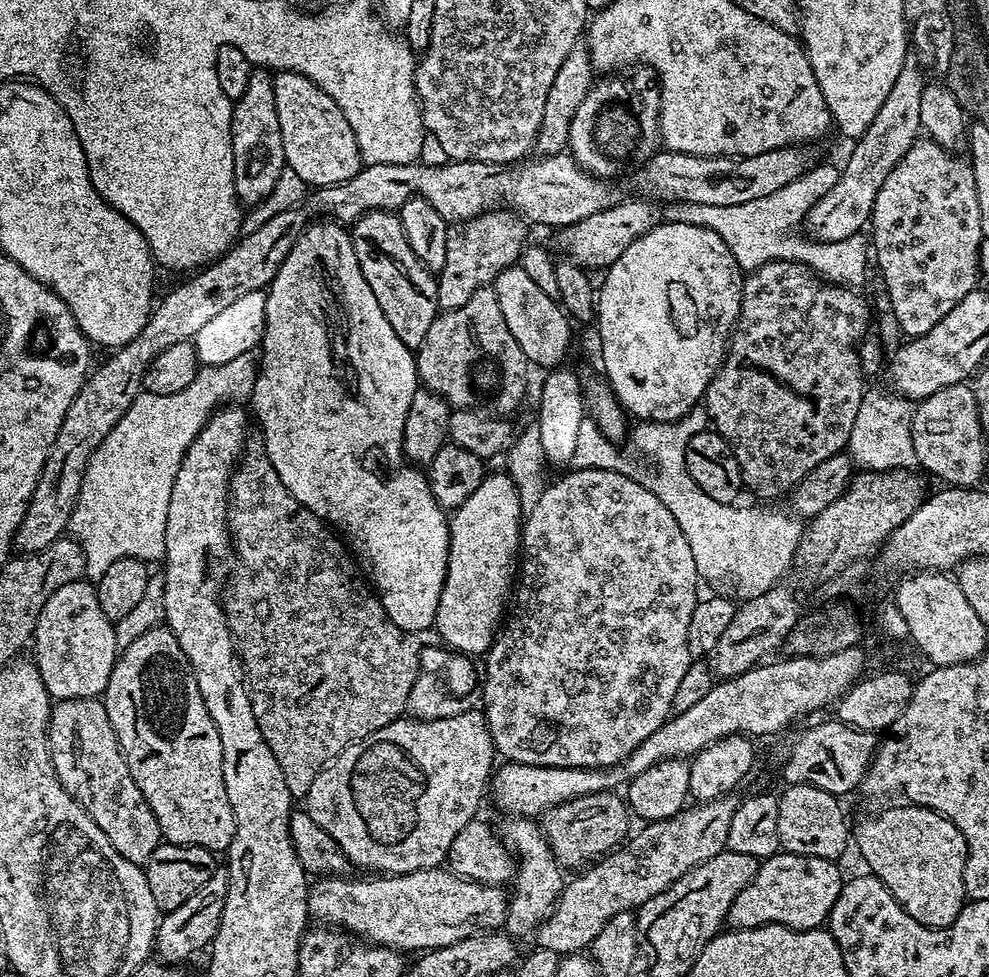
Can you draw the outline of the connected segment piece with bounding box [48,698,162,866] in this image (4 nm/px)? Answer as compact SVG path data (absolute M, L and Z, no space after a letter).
M74 698L53 703L48 719L48 745L58 782L90 814L92 821L110 838L110 846L130 862L147 865L150 854L162 843L158 818L142 798L138 782L126 766L124 752L110 726L110 714L100 698Z

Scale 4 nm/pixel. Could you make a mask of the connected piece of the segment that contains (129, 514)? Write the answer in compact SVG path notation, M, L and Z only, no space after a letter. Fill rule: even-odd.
M188 388L182 389L179 395L160 395L144 390L136 396L134 402L130 404L130 408L126 410L126 414L115 423L114 429L110 430L110 434L99 444L98 450L92 452L88 460L86 474L83 478L82 490L79 491L79 498L76 502L75 510L71 512L71 520L68 523L71 537L79 542L83 550L86 562L85 575L89 579L97 580L101 578L104 572L106 572L106 569L111 564L114 564L116 560L134 558L145 562L152 562L152 560L159 561L163 559L165 552L167 507L170 506L170 493L178 474L178 467L182 464L182 458L185 457L190 442L194 442L194 438L199 433L200 431L197 428L188 428Z

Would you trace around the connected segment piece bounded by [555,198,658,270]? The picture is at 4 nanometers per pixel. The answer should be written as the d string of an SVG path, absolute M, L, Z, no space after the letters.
M647 198L631 199L621 199L620 203L598 214L590 214L590 218L582 218L582 222L574 222L559 229L555 233L557 250L564 252L560 254L585 270L607 270L616 261L618 254L622 254L622 250L630 246L630 242L642 238L642 234L649 232L658 222L658 208L653 201Z

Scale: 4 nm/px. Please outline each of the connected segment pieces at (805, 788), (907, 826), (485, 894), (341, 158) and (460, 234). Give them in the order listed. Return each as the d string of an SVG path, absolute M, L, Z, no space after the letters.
M788 784L784 793L778 796L778 834L780 835L780 847L785 852L802 854L810 858L826 858L839 861L840 855L850 848L850 824L844 817L844 808L839 799L831 796L826 790L809 784Z
M905 803L904 808L888 808L881 816L868 816L854 828L854 848L860 851L862 859L868 863L867 871L884 883L886 890L900 903L902 910L910 914L927 928L945 928L958 918L963 910L966 897L964 895L964 871L968 847L966 838L954 822L947 820L929 808L919 808L917 804Z
M444 866L399 874L380 874L372 878L376 880L344 879L348 878L320 878L309 887L309 917L321 925L343 930L381 948L395 948L405 953L445 948L471 936L503 929L508 916L509 893L503 887L479 884L476 880L456 875Z
M276 72L273 75L274 102L278 106L278 126L282 130L282 150L284 162L289 173L293 172L304 184L312 184L313 189L329 188L335 184L346 182L354 178L362 167L362 154L358 150L358 138L354 138L352 121L338 110L338 102L326 94L310 78L306 78L297 72Z
M503 207L453 223L446 234L446 262L436 276L441 309L464 305L474 290L489 287L502 270L513 267L521 259L528 231L530 228L523 216Z

